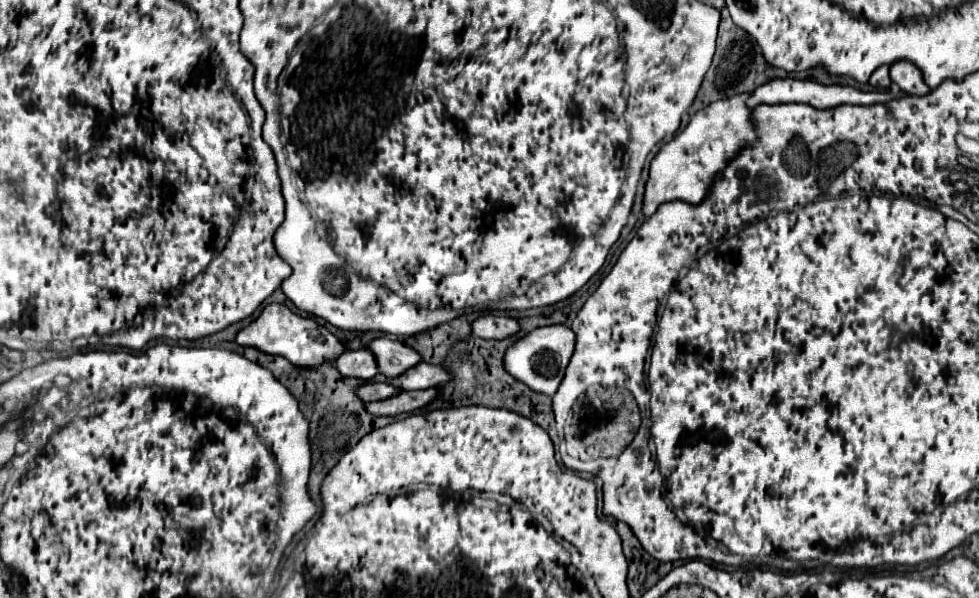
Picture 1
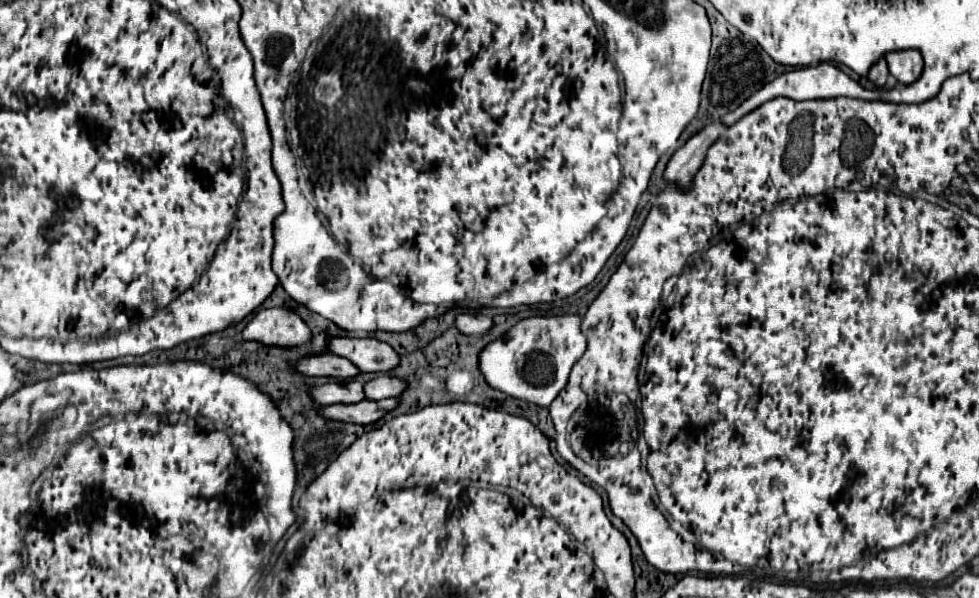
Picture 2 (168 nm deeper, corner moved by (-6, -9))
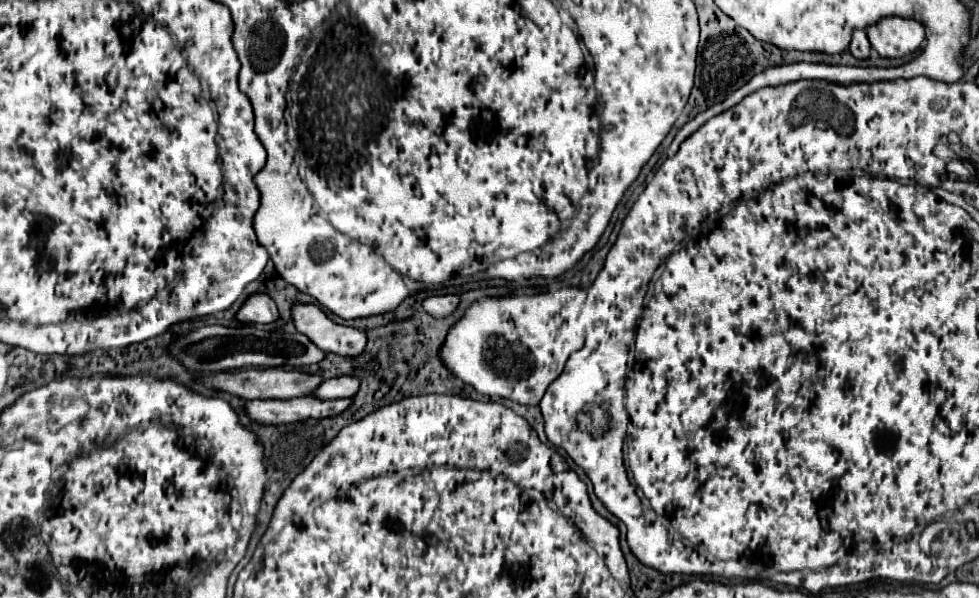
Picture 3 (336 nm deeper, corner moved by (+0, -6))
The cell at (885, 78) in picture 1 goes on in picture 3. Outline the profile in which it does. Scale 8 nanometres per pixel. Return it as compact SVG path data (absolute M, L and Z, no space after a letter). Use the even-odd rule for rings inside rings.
M854 31L852 33L852 43L850 43L850 53L858 59L868 59L870 57L870 43L866 37L866 31Z

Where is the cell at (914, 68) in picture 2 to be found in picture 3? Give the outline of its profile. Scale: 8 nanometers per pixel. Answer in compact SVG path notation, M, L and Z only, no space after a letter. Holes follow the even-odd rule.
M884 17L866 29L870 45L880 57L904 57L914 53L926 37L926 29L916 19Z

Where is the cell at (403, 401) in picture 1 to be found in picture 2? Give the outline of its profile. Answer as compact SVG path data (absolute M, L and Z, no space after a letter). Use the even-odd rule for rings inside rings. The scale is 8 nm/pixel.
M386 398L378 402L362 400L358 404L332 404L332 406L322 406L320 412L330 420L352 422L352 424L374 424L394 408L398 408L398 398Z

